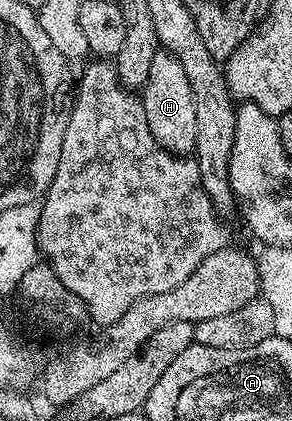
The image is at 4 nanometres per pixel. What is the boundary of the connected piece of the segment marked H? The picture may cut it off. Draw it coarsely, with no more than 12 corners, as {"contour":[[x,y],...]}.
{"contour":[[160,49],[141,88],[149,133],[172,155],[197,141],[193,89]]}

